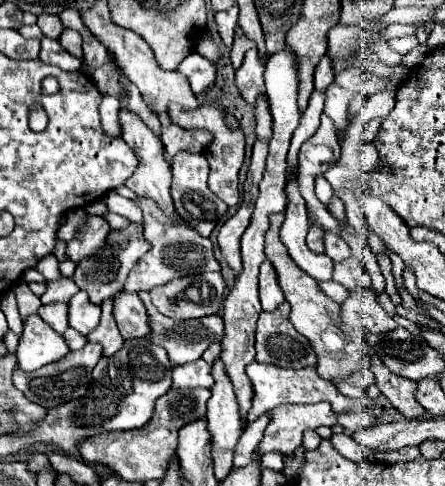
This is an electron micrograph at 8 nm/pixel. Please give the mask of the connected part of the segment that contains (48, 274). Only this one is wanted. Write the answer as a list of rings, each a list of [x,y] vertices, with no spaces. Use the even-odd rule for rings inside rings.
[[[53,255],[43,257],[43,259],[39,261],[39,265],[35,265],[35,269],[37,269],[47,281],[55,281],[55,277],[61,277],[61,273],[59,273],[59,261],[57,261]]]

